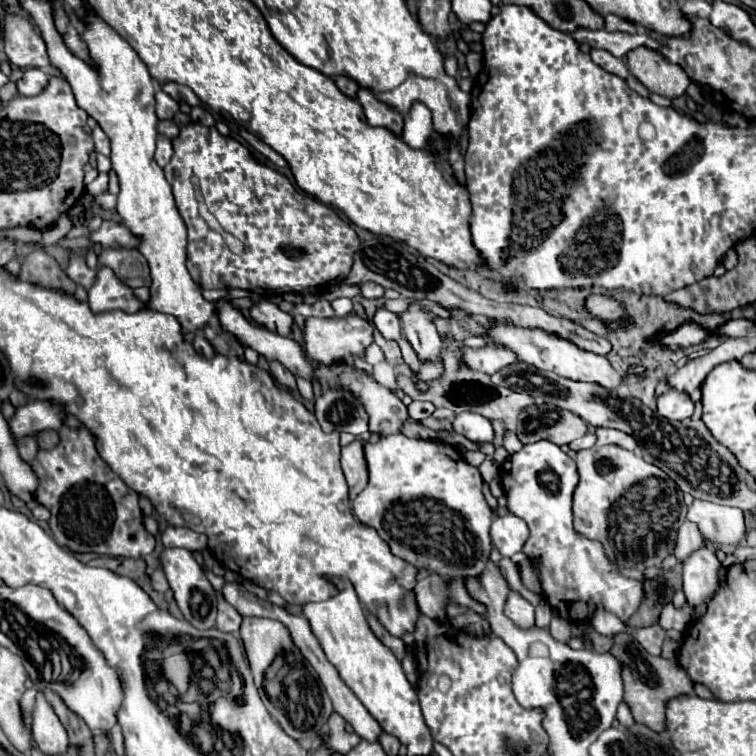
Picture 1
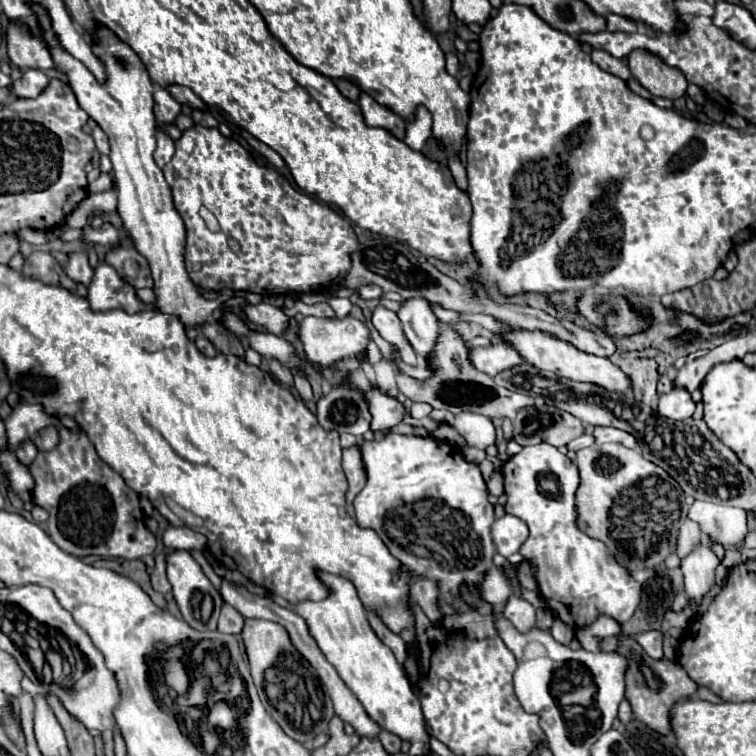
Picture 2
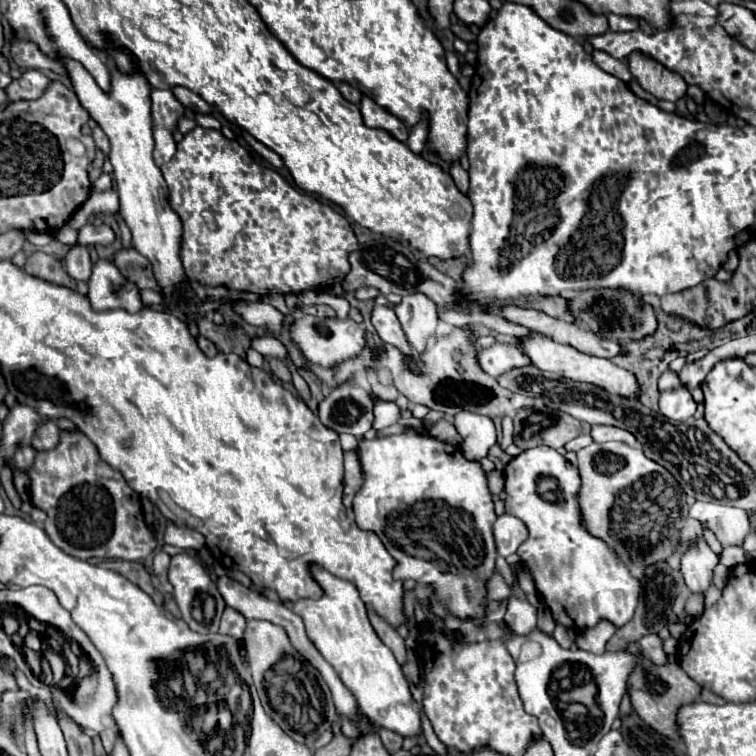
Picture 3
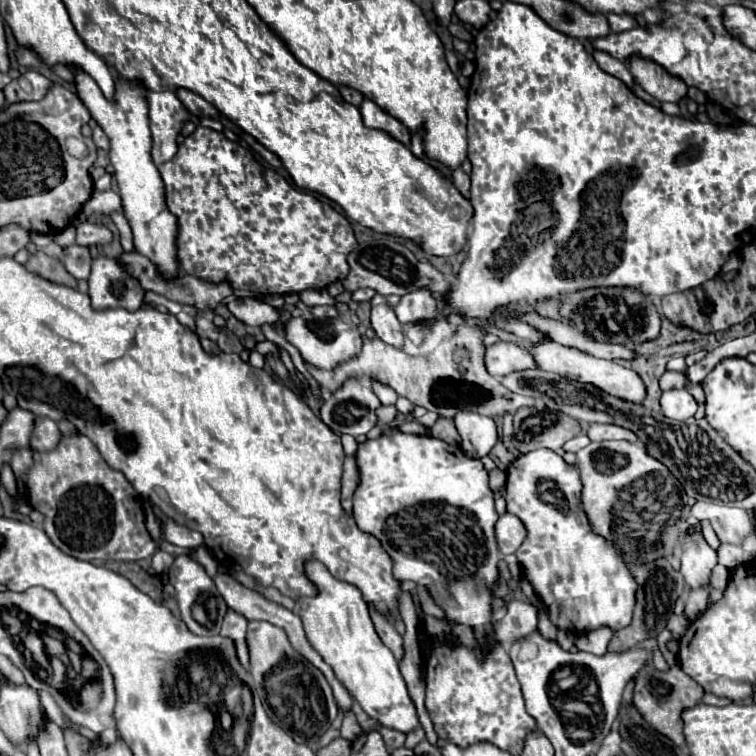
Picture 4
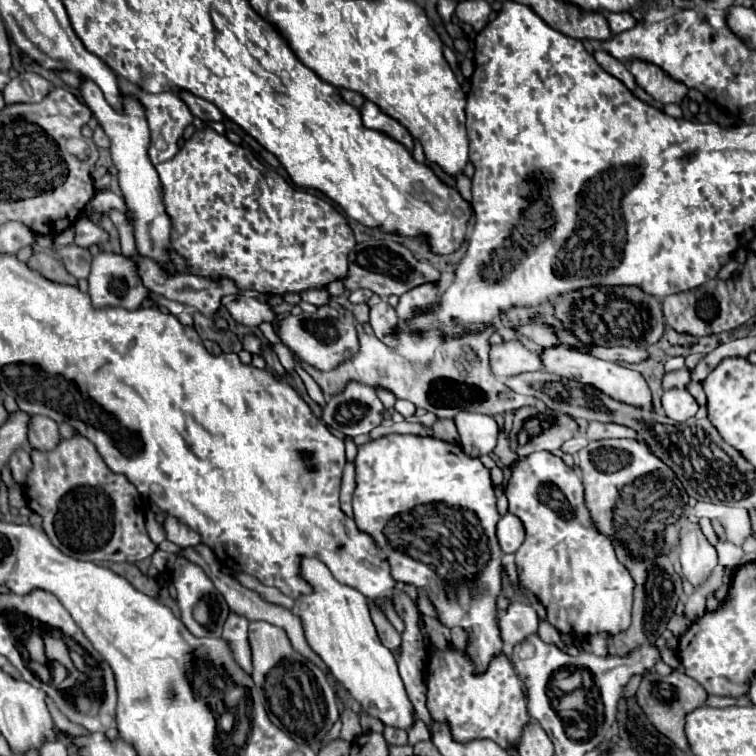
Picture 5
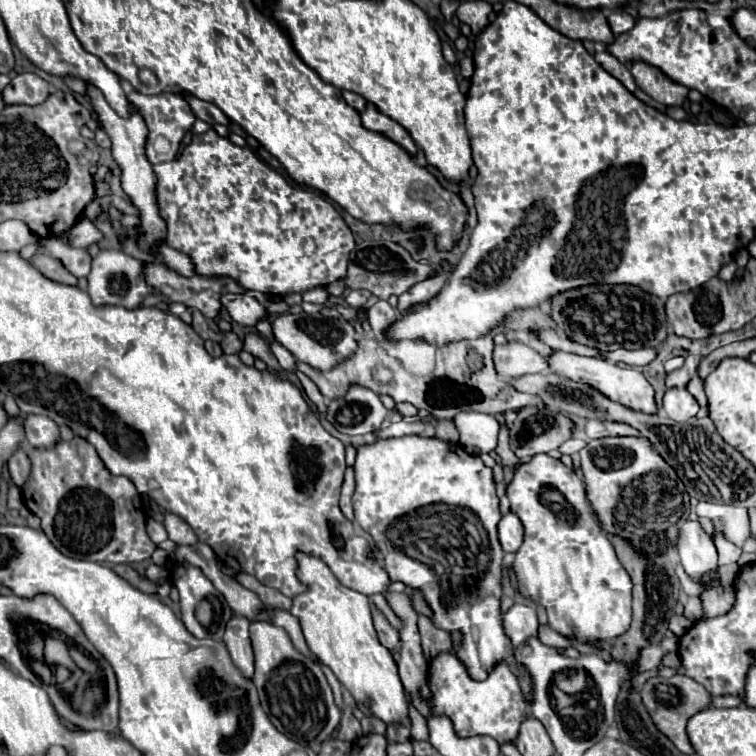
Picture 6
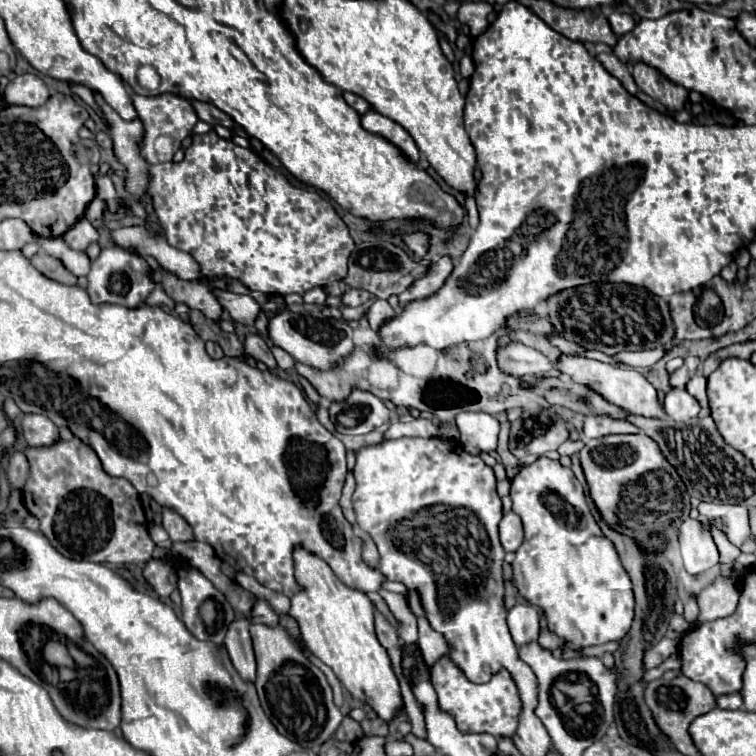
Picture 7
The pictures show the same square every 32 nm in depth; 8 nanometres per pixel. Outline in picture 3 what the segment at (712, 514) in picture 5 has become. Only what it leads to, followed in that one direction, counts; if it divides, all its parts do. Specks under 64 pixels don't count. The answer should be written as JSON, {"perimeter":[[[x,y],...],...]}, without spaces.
{"perimeter":[[[694,502],[690,508],[690,518],[698,520],[702,528],[712,530],[722,546],[742,546],[750,532],[748,512],[726,504]]]}

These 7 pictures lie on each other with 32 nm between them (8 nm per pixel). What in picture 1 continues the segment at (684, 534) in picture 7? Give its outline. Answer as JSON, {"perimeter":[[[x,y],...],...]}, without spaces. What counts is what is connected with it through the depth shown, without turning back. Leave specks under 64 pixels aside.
{"perimeter":[[[706,546],[692,552],[684,560],[682,584],[684,584],[684,594],[686,594],[688,606],[696,608],[714,598],[714,594],[720,588],[718,572],[720,572],[720,560]]]}

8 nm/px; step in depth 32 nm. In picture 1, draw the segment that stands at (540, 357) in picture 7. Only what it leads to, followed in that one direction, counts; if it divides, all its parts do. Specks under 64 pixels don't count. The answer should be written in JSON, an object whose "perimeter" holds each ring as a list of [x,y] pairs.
{"perimeter":[[[486,344],[482,348],[462,346],[462,364],[466,364],[468,368],[474,368],[478,372],[494,374],[512,362],[516,362],[514,352],[510,352],[508,348],[502,348],[502,346],[494,346],[494,344]]]}

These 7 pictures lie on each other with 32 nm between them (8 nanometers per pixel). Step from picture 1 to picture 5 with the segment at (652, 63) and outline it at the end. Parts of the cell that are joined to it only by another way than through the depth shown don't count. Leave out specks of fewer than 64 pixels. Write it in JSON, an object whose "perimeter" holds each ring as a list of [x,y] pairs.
{"perimeter":[[[632,60],[630,72],[636,78],[636,84],[662,104],[670,104],[670,102],[680,104],[684,100],[684,96],[688,94],[686,84],[674,80],[656,64],[650,64],[644,60]]]}

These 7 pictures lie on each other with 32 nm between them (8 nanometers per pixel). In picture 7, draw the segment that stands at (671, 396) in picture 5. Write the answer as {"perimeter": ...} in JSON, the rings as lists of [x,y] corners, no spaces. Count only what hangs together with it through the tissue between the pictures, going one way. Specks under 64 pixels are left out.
{"perimeter":[[[672,388],[664,398],[664,412],[676,420],[676,422],[688,422],[700,412],[700,404],[694,396],[690,396],[686,390]]]}

